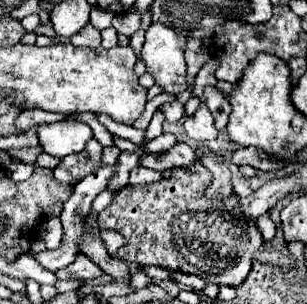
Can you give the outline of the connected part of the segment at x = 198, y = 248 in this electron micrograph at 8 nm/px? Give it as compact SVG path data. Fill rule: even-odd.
M192 164L188 168L174 168L172 176L160 182L146 186L126 186L116 196L114 202L98 214L98 228L116 230L126 238L126 244L120 248L120 258L126 262L136 262L142 266L160 266L174 272L196 274L206 282L238 286L252 268L252 256L262 244L262 236L256 228L256 220L244 216L238 208L238 196L230 196L228 200L206 200L204 190L210 184L212 174L200 164Z

